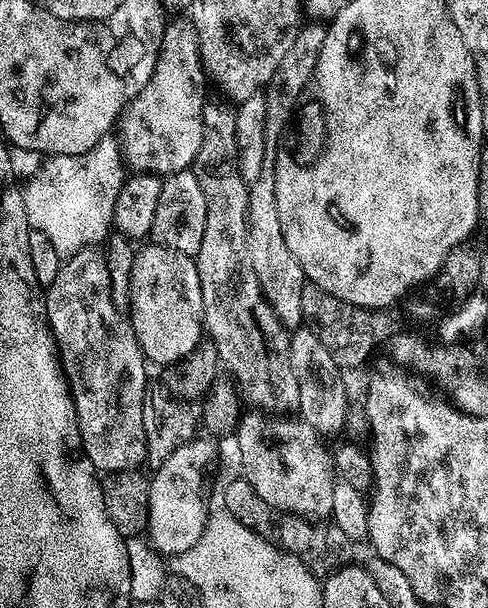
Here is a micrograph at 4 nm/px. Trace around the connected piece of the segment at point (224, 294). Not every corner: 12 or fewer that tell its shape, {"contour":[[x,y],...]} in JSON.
{"contour":[[226,100],[203,108],[203,328],[248,406],[295,411]]}

